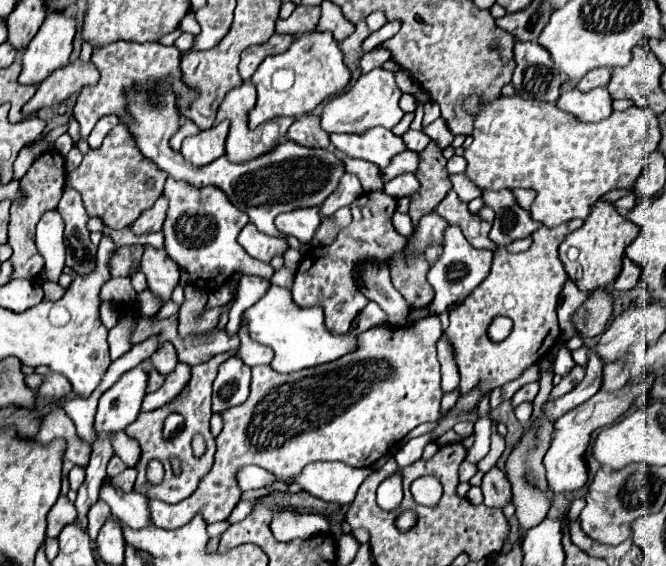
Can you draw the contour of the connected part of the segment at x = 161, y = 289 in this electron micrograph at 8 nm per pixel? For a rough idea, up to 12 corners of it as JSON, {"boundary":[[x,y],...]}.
{"boundary":[[144,246],[150,292],[168,302],[180,282],[166,250]]}

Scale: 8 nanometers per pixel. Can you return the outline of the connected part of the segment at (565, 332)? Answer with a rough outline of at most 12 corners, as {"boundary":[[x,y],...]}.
{"boundary":[[572,280],[566,282],[558,302],[562,336],[574,336],[572,314],[588,298]]}

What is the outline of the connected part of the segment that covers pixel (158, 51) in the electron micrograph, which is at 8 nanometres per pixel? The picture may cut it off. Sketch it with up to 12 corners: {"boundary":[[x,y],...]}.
{"boundary":[[158,42],[92,50],[100,82],[74,106],[80,138],[115,114],[130,118],[124,90],[166,80],[175,98],[180,80],[180,52]]}

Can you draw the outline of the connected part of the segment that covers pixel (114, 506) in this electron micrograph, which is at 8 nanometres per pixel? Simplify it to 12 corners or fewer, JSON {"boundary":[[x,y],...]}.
{"boundary":[[106,478],[100,488],[112,516],[138,530],[150,526],[148,498],[122,492]]}

